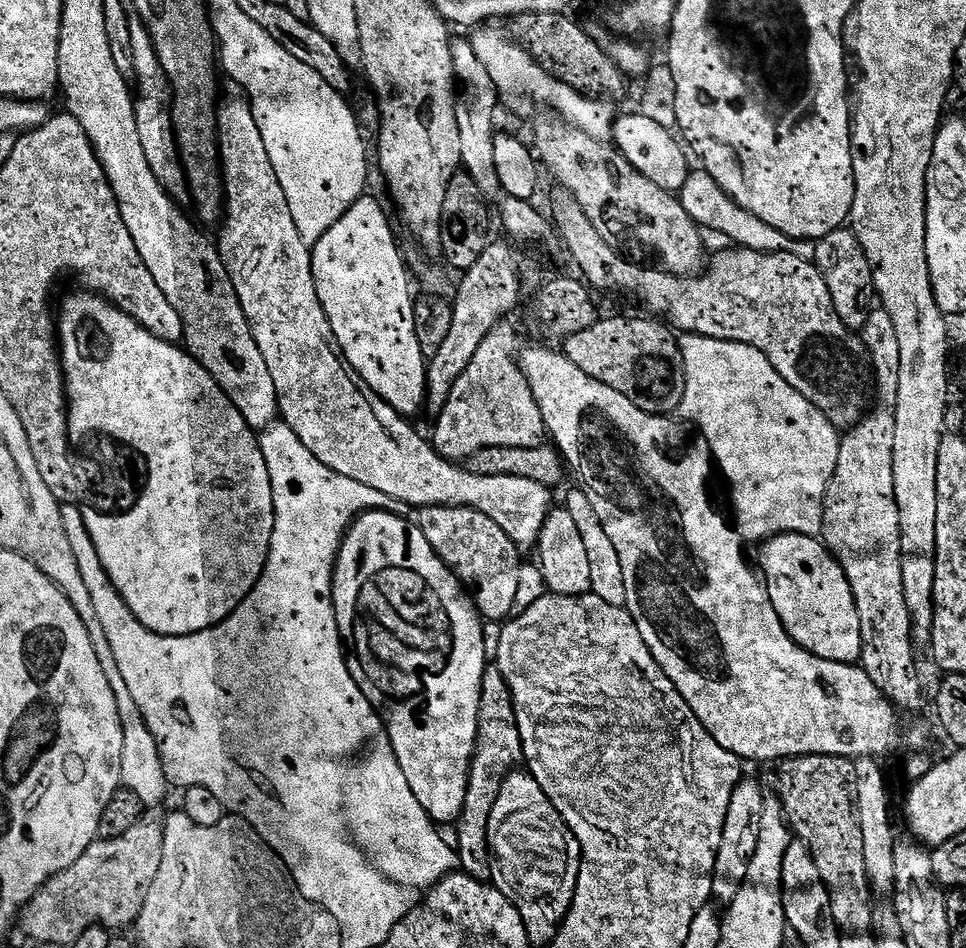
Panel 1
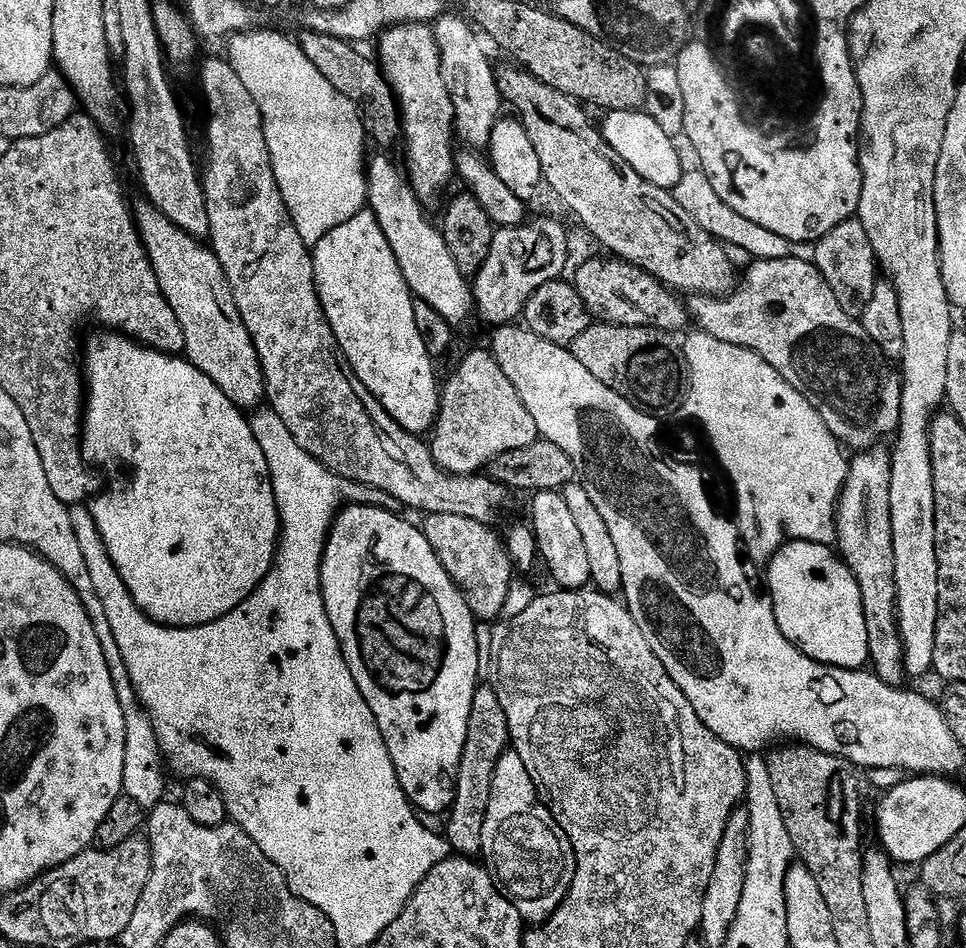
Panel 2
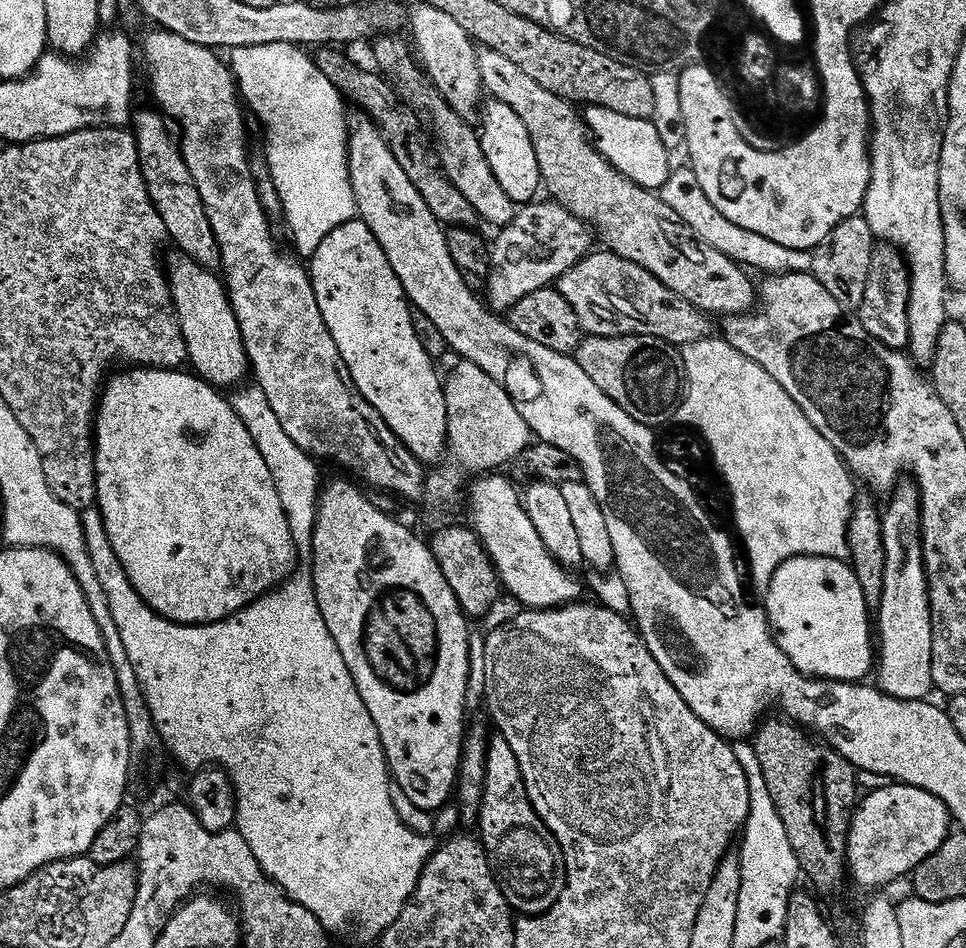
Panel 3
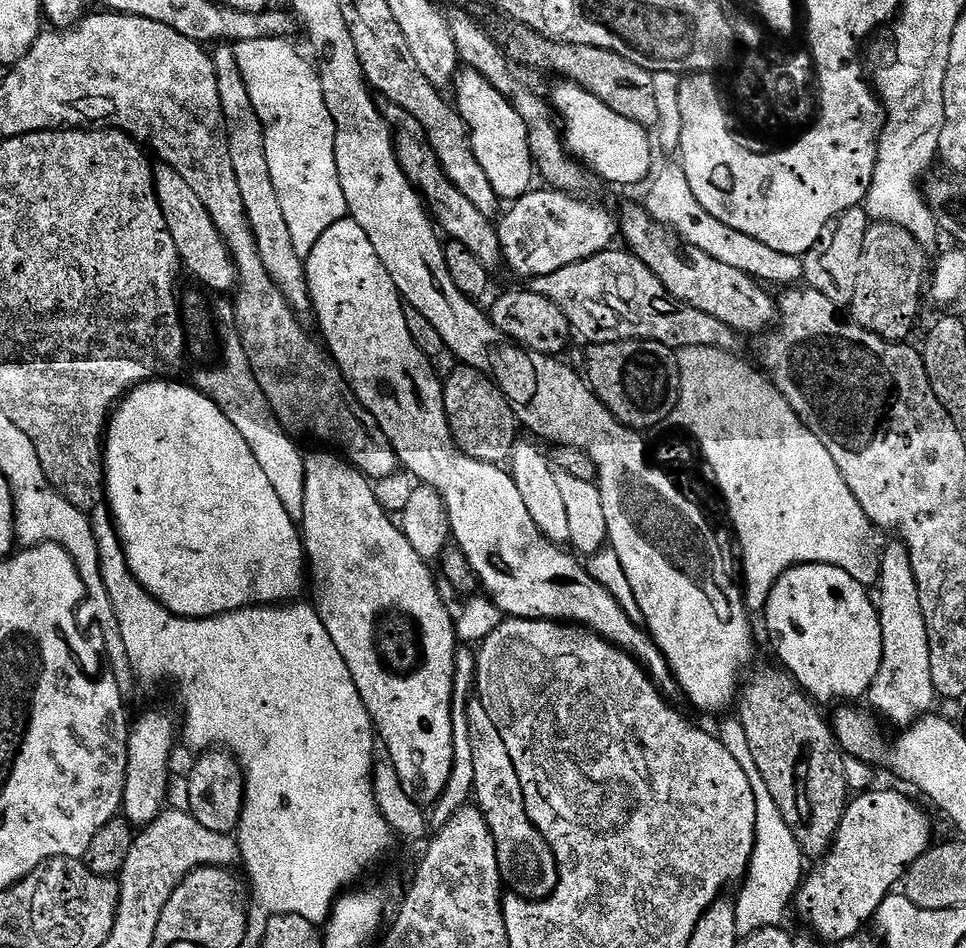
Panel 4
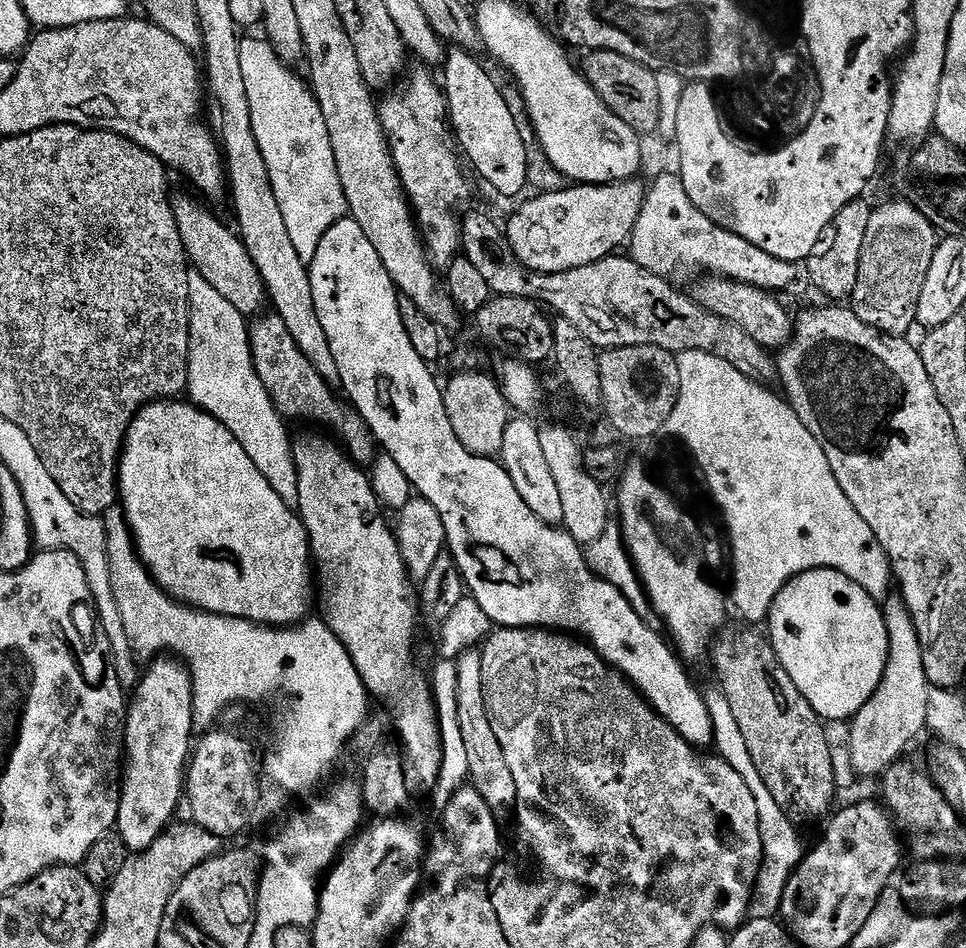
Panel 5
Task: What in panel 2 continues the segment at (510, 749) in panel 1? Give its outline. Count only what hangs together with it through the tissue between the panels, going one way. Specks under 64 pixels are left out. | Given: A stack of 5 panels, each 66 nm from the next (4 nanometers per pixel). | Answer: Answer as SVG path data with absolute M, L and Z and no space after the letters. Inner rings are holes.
M484 682L479 685L474 694L474 702L470 706L470 726L466 734L466 746L462 750L462 762L456 775L456 793L450 811L447 813L448 832L446 839L453 853L465 858L476 858L482 853L482 826L486 822L486 814L490 806L490 786L494 782L494 766L498 766L498 758L509 751L508 723L502 714L502 706L498 706L498 694L494 694L491 684Z

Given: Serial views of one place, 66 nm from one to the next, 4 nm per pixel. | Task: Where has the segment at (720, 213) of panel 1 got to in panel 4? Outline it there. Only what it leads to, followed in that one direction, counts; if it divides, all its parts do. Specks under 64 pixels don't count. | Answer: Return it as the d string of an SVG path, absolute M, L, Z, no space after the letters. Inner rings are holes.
M673 162L659 172L660 169L651 177L650 183L647 185L647 188L649 188L646 207L648 215L653 220L659 220L661 224L675 232L685 244L710 254L710 258L718 258L718 262L726 262L726 266L734 266L734 270L742 270L747 276L752 276L765 285L788 284L784 286L792 286L795 285L792 284L795 280L797 282L803 281L804 261L801 257L782 254L778 250L770 250L770 246L766 246L766 242L758 242L758 238L750 238L750 234L742 234L738 230L726 226L726 222L718 222L718 218L714 218L714 214L702 210L702 202L698 202L698 198L694 198L694 190L690 190L690 182L686 178L686 170L683 166Z

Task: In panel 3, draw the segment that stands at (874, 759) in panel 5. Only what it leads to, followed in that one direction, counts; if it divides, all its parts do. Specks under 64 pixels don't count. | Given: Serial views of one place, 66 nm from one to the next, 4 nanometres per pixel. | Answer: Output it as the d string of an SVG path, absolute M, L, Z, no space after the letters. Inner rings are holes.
M904 478L890 493L892 501L882 512L884 577L878 605L878 672L880 691L898 700L927 701L933 695L932 659L934 626L924 565L924 543L920 537L920 489L915 480Z

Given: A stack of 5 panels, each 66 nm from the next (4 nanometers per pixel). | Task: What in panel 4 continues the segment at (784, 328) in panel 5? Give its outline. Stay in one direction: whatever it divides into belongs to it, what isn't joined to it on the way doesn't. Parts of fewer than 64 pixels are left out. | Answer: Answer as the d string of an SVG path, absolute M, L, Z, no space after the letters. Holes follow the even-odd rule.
M647 207L628 208L618 216L618 232L626 243L627 251L634 255L653 272L670 290L674 298L702 310L702 314L711 314L718 322L726 322L738 334L756 332L763 334L773 327L778 320L778 304L767 287L761 281L747 276L718 258L710 258L702 250L685 244L675 232L669 230L659 220L648 215Z

